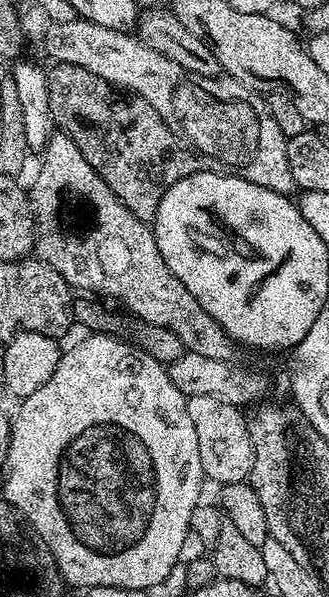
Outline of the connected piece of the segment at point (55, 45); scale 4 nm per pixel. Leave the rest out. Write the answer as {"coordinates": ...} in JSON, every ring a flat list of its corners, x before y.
{"coordinates":[[76,18,71,22,50,23,45,32,45,52,50,61,71,66,83,66,83,70,91,70,91,74,99,74,107,83,120,88,134,96,141,96,163,118,163,122,177,135,182,144,188,146,198,157,210,160,214,169,230,176,238,176,247,182,255,182,255,186,263,186,267,190,275,190,280,196,289,196,294,191,291,170,287,160,287,137,281,133,275,118,269,109,269,101,262,93,253,88,243,86,243,82,232,76,204,76,191,70,183,70,179,62,171,62,171,58,163,58,151,50,136,35,128,31,119,32,114,28,99,26,90,20]]}

